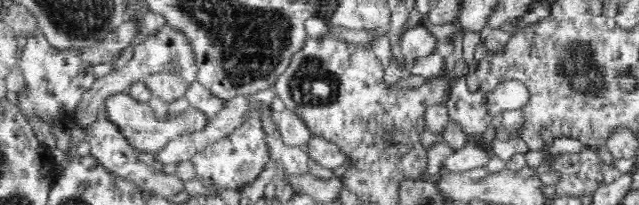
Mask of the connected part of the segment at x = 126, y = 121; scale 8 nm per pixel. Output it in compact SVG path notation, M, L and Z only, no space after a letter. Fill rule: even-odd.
M126 92L115 93L104 98L103 113L109 122L112 122L123 133L128 143L137 150L157 153L170 140L179 135L190 134L195 131L205 130L208 119L205 113L189 105L179 116L167 113L165 122L159 122L154 115L154 110L146 102L141 102Z

